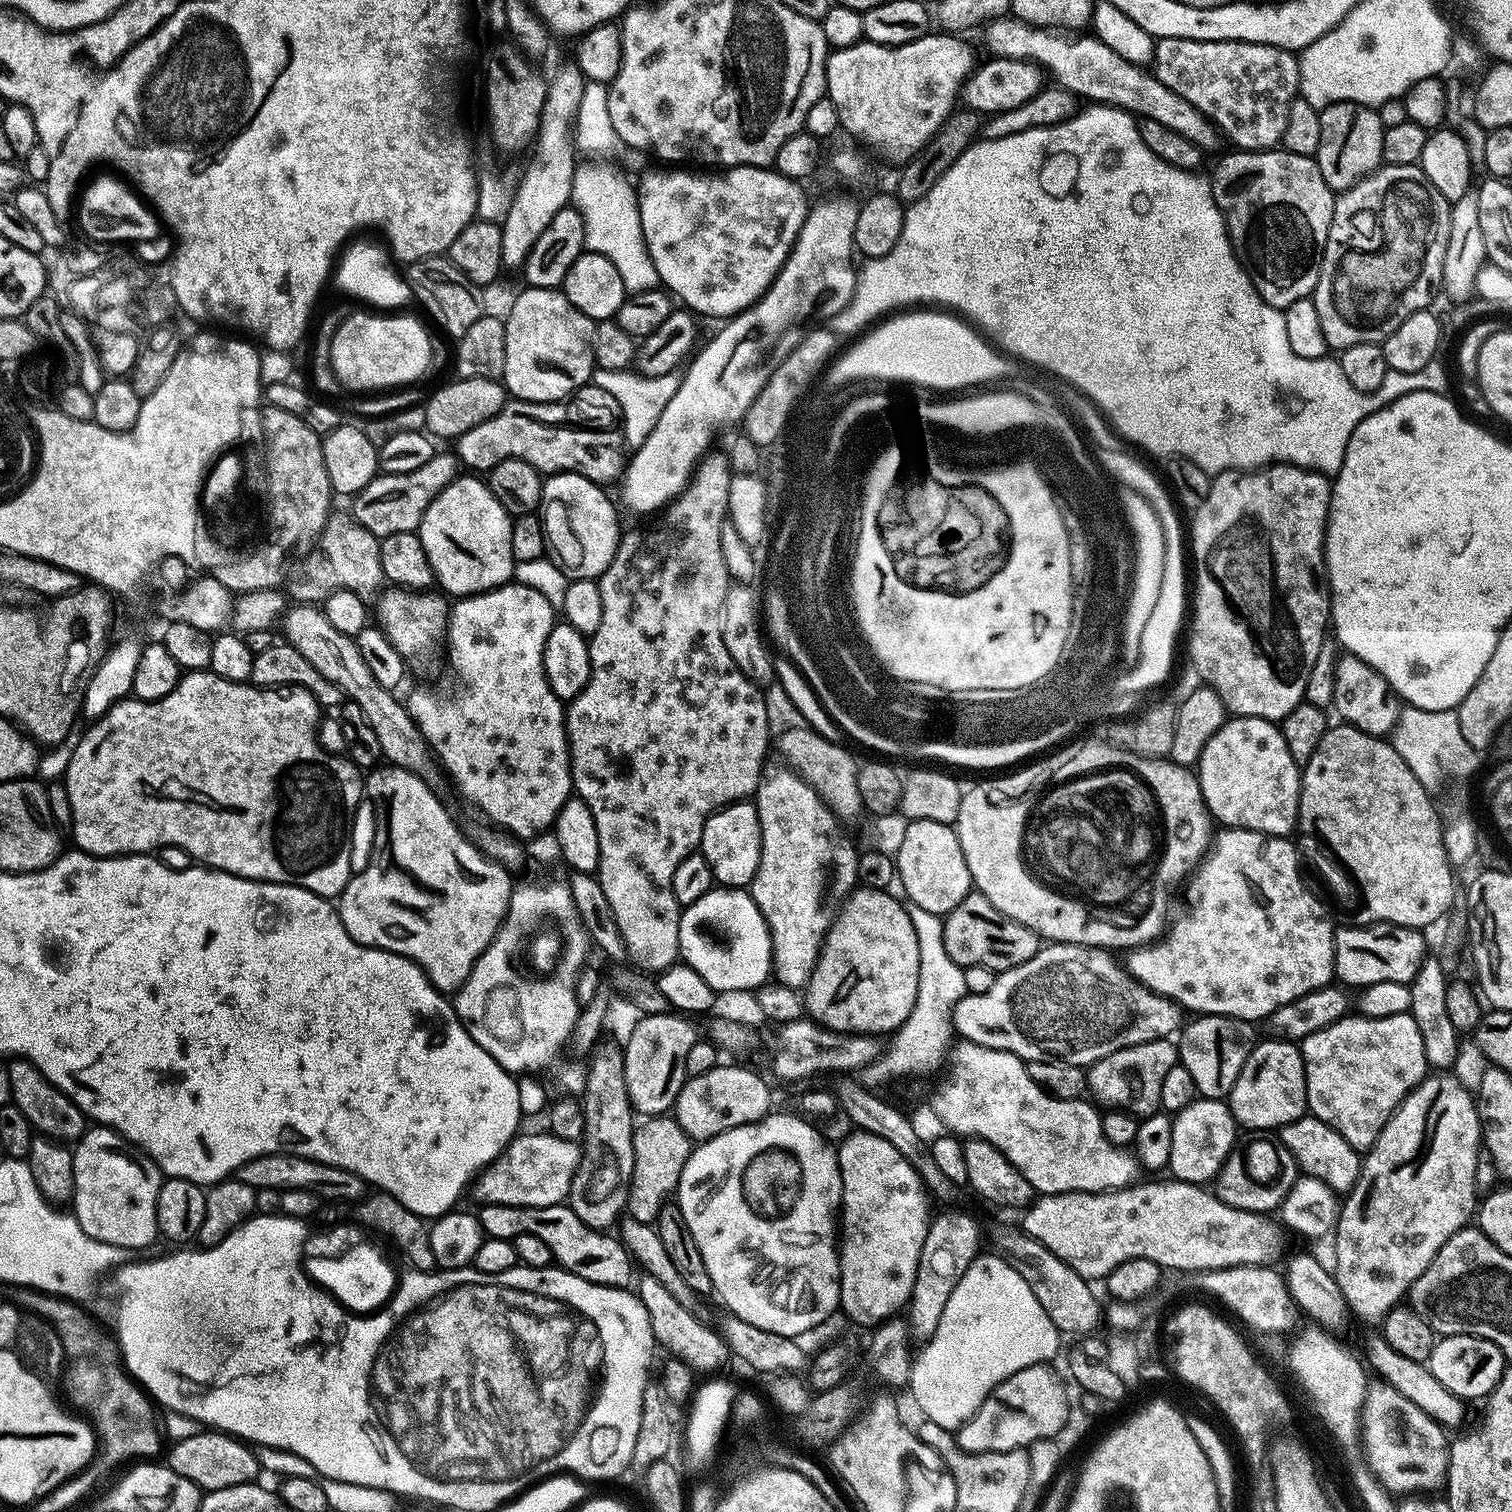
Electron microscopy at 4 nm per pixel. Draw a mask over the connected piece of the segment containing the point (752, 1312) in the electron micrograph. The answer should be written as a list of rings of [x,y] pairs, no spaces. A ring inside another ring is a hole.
[[[775,1112],[763,1116],[753,1124],[726,1130],[714,1138],[697,1143],[692,1149],[686,1166],[682,1166],[682,1178],[678,1182],[674,1196],[679,1209],[682,1210],[682,1218],[685,1219],[686,1226],[689,1227],[690,1234],[694,1237],[695,1245],[698,1246],[702,1261],[705,1262],[706,1273],[710,1276],[715,1298],[720,1299],[733,1312],[731,1315],[735,1319],[749,1323],[750,1326],[760,1326],[762,1330],[770,1331],[773,1334],[794,1337],[809,1329],[810,1326],[819,1324],[829,1314],[840,1308],[840,1257],[833,1258],[832,1252],[838,1248],[838,1213],[842,1208],[842,1178],[836,1157],[837,1149],[833,1145],[832,1148],[828,1145],[827,1138],[815,1128],[815,1123],[809,1122],[800,1114],[791,1116],[788,1112]],[[784,1268],[793,1268],[796,1272],[808,1268],[808,1276],[788,1277],[788,1272]],[[784,1288],[788,1288],[788,1316],[776,1316],[773,1320],[762,1320],[756,1317],[760,1312],[756,1300],[758,1303],[764,1304],[767,1300],[782,1295]]]

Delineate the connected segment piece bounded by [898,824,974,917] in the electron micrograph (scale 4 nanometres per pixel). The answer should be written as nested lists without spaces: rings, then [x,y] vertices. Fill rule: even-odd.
[[[944,824],[944,832],[940,832],[940,836],[932,832],[932,840],[920,840],[920,844],[924,844],[924,848],[920,848],[920,852],[912,852],[912,864],[916,864],[916,868],[908,868],[908,852],[904,852],[904,868],[898,873],[902,880],[916,880],[912,888],[906,888],[907,899],[911,903],[924,900],[923,910],[945,917],[950,910],[954,910],[954,906],[958,906],[958,902],[962,902],[962,898],[966,898],[968,893],[973,891],[968,860],[962,858],[958,831],[951,824]],[[920,860],[924,860],[924,864],[920,864]],[[904,872],[912,872],[912,876],[904,876]]]

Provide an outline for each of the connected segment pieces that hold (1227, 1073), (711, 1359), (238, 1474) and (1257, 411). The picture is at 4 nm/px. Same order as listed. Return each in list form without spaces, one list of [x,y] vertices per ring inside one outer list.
[[[1203,1014],[1192,1018],[1183,1025],[1178,1036],[1178,1060],[1186,1070],[1190,1070],[1190,1078],[1194,1078],[1197,1093],[1205,1100],[1224,1100],[1230,1094],[1234,1082],[1238,1082],[1238,1074],[1242,1074],[1242,1066],[1248,1055],[1258,1043],[1258,1035],[1251,1023],[1233,1016],[1206,1016]]]
[[[649,1274],[642,1275],[643,1277],[638,1280],[638,1295],[642,1306],[646,1306],[646,1314],[650,1318],[650,1326],[652,1327],[653,1334],[656,1335],[657,1343],[661,1344],[663,1348],[669,1348],[671,1355],[677,1359],[684,1360],[690,1367],[697,1373],[708,1372],[706,1374],[715,1373],[715,1368],[720,1368],[724,1363],[730,1359],[730,1351],[728,1349],[725,1337],[716,1333],[714,1329],[707,1328],[703,1324],[701,1317],[686,1310],[662,1286],[662,1282],[658,1282],[658,1278],[654,1278]]]
[[[196,1430],[193,1436],[184,1436],[168,1452],[166,1463],[182,1478],[190,1478],[205,1493],[226,1490],[230,1486],[251,1484],[261,1475],[262,1469],[255,1451],[245,1441],[238,1440],[226,1432]]]
[[[1088,106],[1085,112],[1084,109],[1077,111],[1076,115],[1071,116],[1068,120],[1063,120],[1062,123],[1055,124],[1049,128],[1022,130],[1022,134],[1010,134],[1010,138],[998,138],[997,140],[977,139],[956,159],[954,166],[950,166],[950,170],[946,170],[942,174],[942,178],[938,178],[938,182],[934,182],[934,186],[930,186],[930,194],[918,198],[918,202],[907,205],[902,234],[898,238],[898,246],[895,247],[894,252],[891,252],[887,258],[873,260],[868,267],[872,268],[866,269],[865,272],[863,269],[862,274],[857,275],[854,299],[837,314],[838,318],[842,318],[842,315],[844,315],[846,322],[844,324],[830,324],[830,326],[838,326],[838,329],[856,328],[858,330],[852,330],[852,338],[856,338],[865,330],[871,329],[881,318],[903,309],[903,304],[912,304],[908,306],[944,306],[940,304],[949,304],[950,307],[957,308],[957,310],[952,309],[957,313],[962,312],[960,314],[963,314],[965,317],[977,317],[979,321],[988,324],[988,328],[992,328],[996,335],[1001,336],[1001,339],[1004,339],[1004,342],[1009,347],[1020,352],[1024,357],[1031,358],[1036,363],[1037,369],[1043,365],[1049,365],[1050,369],[1055,369],[1055,373],[1061,373],[1062,376],[1072,379],[1075,384],[1088,388],[1088,392],[1092,392],[1092,396],[1096,396],[1096,400],[1100,400],[1100,404],[1104,404],[1104,408],[1108,408],[1108,412],[1112,412],[1112,416],[1116,416],[1116,424],[1120,424],[1120,428],[1124,428],[1124,432],[1128,432],[1128,436],[1136,436],[1136,440],[1144,440],[1144,444],[1148,444],[1148,448],[1157,448],[1160,457],[1189,460],[1194,462],[1194,466],[1198,466],[1202,471],[1209,474],[1259,470],[1269,464],[1297,464],[1300,468],[1310,468],[1313,472],[1335,474],[1339,472],[1342,466],[1342,458],[1346,458],[1346,446],[1350,442],[1350,434],[1354,434],[1358,422],[1362,422],[1370,414],[1374,414],[1390,402],[1394,402],[1411,392],[1447,389],[1448,372],[1440,365],[1441,361],[1439,359],[1432,360],[1426,366],[1422,366],[1422,370],[1417,372],[1389,368],[1386,378],[1382,378],[1382,386],[1377,392],[1363,392],[1362,390],[1354,390],[1354,385],[1346,379],[1346,374],[1342,374],[1342,366],[1339,359],[1329,358],[1328,356],[1323,356],[1322,358],[1298,358],[1298,354],[1294,354],[1294,350],[1290,350],[1290,342],[1286,338],[1286,318],[1283,311],[1270,306],[1262,298],[1262,294],[1258,294],[1254,282],[1248,277],[1248,271],[1244,269],[1243,264],[1240,263],[1240,260],[1232,250],[1232,239],[1228,237],[1228,228],[1224,225],[1224,215],[1218,210],[1218,202],[1214,202],[1211,183],[1205,177],[1203,180],[1200,174],[1187,172],[1162,162],[1162,158],[1158,158],[1158,154],[1154,154],[1154,150],[1150,150],[1150,146],[1146,146],[1146,142],[1142,142],[1142,134],[1140,133],[1137,117],[1133,116],[1131,112],[1124,111],[1123,108]]]

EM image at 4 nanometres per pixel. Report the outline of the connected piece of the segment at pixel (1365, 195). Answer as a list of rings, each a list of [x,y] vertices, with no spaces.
[[[1384,164],[1372,172],[1367,179],[1360,180],[1355,187],[1348,188],[1336,196],[1334,214],[1330,222],[1330,234],[1326,238],[1326,250],[1320,267],[1320,277],[1316,283],[1316,291],[1310,297],[1318,310],[1318,322],[1322,326],[1322,334],[1326,334],[1329,349],[1343,350],[1362,342],[1383,345],[1385,338],[1394,334],[1394,330],[1398,330],[1398,326],[1402,326],[1402,322],[1406,322],[1410,314],[1418,314],[1433,307],[1432,299],[1435,298],[1436,291],[1438,293],[1441,291],[1444,282],[1443,266],[1446,262],[1446,242],[1450,242],[1451,213],[1452,201],[1442,198],[1442,194],[1434,190],[1434,182],[1426,178],[1419,164],[1410,166]]]

